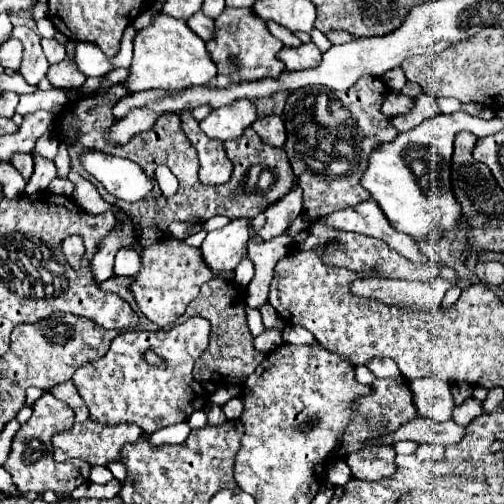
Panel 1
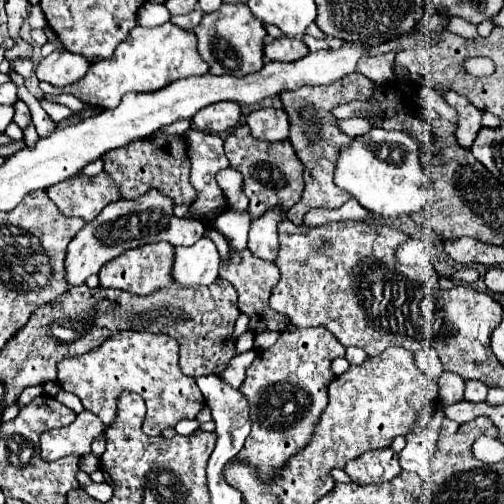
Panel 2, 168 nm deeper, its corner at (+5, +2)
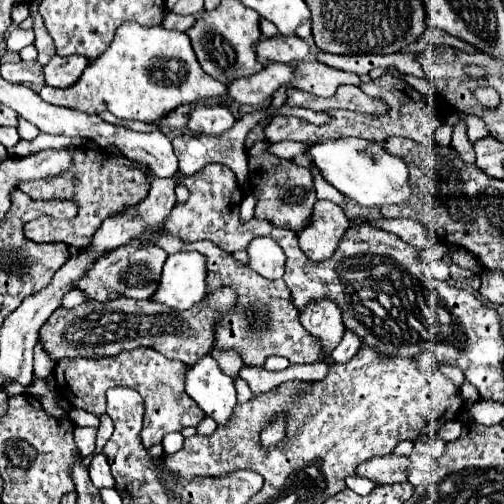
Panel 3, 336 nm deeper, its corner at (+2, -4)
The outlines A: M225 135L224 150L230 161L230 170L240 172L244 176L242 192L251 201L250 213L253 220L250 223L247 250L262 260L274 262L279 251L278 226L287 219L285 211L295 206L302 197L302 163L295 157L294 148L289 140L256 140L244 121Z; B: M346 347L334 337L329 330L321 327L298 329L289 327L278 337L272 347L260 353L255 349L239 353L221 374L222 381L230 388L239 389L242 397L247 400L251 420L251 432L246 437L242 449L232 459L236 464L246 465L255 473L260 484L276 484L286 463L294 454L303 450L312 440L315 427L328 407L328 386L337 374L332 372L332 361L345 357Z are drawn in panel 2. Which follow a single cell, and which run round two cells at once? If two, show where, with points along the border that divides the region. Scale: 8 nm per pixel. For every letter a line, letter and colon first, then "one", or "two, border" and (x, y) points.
A: two, border (284, 211), (280, 206), (275, 205), (269, 207), (257, 217), (252, 218)
B: two, border (259, 353), (245, 369), (243, 381), (239, 389)

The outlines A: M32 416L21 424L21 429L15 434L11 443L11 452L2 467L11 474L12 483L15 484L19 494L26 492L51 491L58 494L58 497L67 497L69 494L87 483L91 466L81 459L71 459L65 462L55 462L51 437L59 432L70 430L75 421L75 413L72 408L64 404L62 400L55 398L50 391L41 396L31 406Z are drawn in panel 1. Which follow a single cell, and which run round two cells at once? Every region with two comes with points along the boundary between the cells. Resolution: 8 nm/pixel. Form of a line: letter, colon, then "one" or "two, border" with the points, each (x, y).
A: one

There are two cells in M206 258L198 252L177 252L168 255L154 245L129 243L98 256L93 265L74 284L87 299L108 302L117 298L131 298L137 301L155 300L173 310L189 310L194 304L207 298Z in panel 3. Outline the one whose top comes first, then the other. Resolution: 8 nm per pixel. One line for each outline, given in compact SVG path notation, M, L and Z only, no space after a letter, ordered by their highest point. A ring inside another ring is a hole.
M124 244L98 256L93 265L90 265L80 280L74 284L74 289L81 290L87 299L98 302L108 302L122 297L137 301L149 300L157 290L167 258L167 252L154 245Z
M198 252L168 255L156 292L151 296L173 310L189 310L207 298L206 258Z

